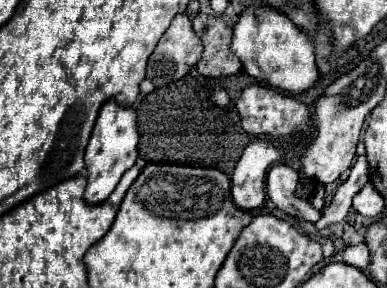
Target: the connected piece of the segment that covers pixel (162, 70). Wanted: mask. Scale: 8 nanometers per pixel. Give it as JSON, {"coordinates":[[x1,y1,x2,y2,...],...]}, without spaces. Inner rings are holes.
{"coordinates":[[188,14,172,20,170,28,162,34,156,50,148,58,146,78,154,86,166,86,188,74,190,66,200,60,202,42,192,30]]}

